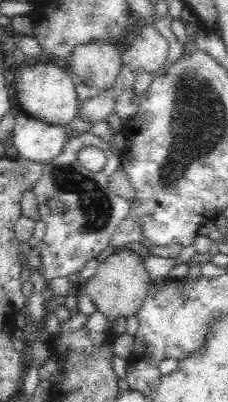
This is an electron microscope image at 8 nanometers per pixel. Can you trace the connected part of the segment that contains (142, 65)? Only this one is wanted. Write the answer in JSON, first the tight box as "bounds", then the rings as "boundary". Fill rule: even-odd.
{"bounds":[122,24,169,74],"boundary":[[[142,24],[137,36],[126,52],[122,62],[134,74],[159,71],[169,54],[169,43],[152,24]]]}

